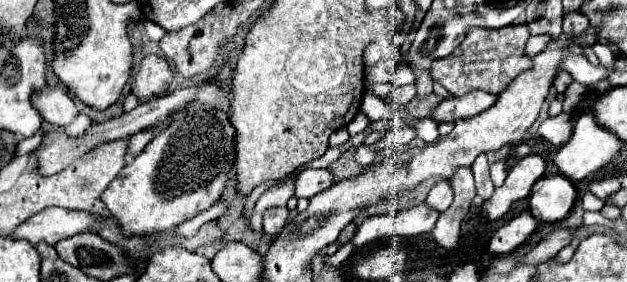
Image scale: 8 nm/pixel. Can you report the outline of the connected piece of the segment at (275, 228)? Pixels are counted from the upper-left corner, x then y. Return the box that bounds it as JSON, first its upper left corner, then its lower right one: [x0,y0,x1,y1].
[263,206,289,236]

